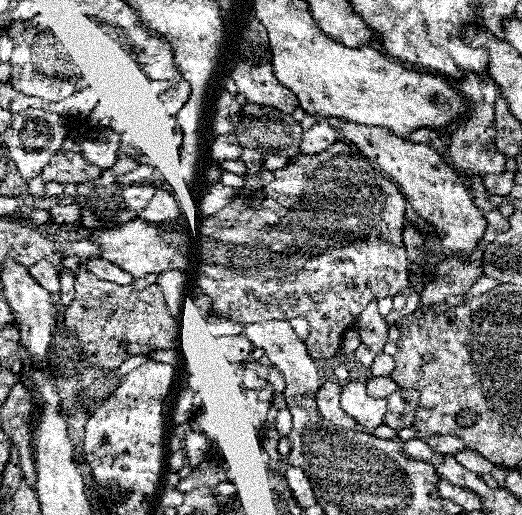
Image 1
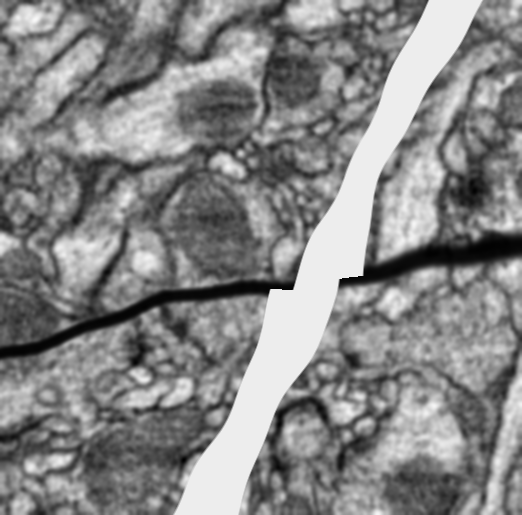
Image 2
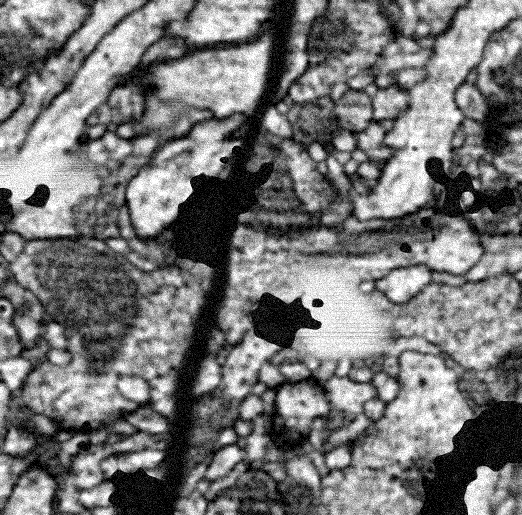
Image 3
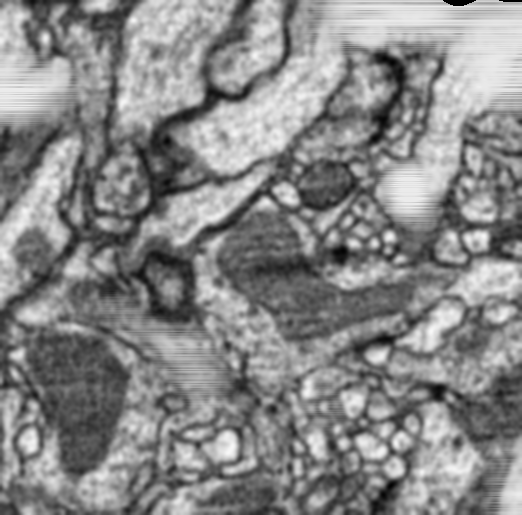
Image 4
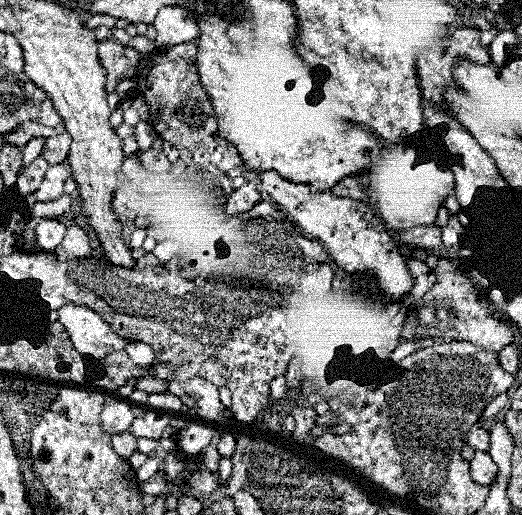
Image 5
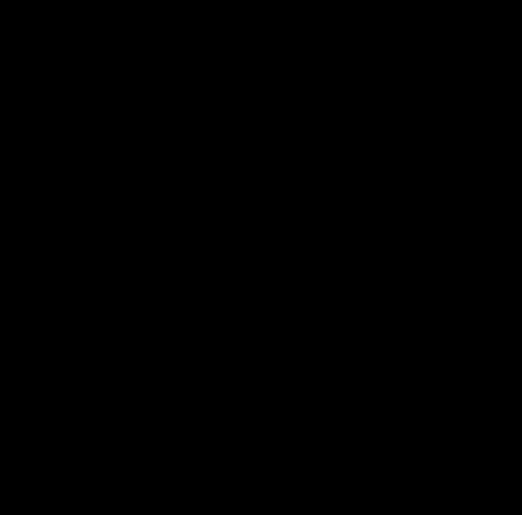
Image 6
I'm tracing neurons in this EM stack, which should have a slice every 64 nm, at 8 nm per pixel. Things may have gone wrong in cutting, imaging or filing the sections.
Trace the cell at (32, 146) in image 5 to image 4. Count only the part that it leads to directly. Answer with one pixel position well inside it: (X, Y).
(503, 177)

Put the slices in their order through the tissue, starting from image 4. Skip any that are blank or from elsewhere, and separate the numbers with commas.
4, 5, 1, 3, 2

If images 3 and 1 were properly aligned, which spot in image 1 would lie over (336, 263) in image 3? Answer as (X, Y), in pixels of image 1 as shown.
(226, 271)

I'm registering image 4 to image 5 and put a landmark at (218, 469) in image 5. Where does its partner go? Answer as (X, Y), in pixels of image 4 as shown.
(302, 492)

